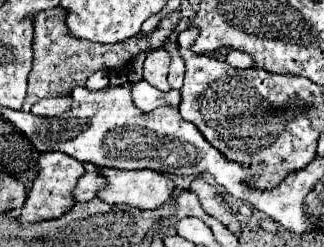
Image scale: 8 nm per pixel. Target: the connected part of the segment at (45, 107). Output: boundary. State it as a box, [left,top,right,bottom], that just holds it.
[31,96,71,116]

